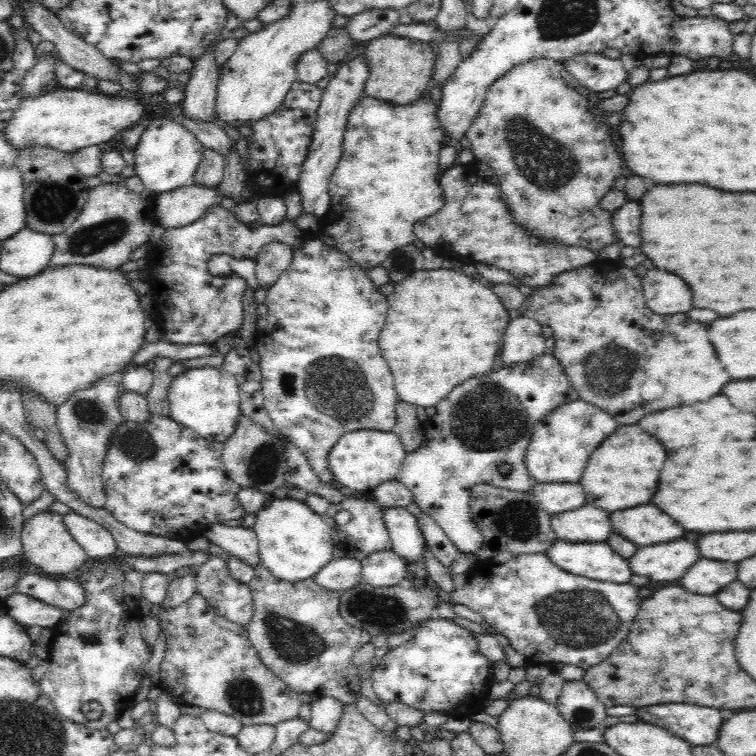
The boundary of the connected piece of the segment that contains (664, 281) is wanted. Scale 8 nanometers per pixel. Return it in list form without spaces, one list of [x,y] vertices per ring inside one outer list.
[[[654,268],[641,278],[641,283],[646,306],[652,312],[670,316],[692,310],[692,294],[682,278]]]

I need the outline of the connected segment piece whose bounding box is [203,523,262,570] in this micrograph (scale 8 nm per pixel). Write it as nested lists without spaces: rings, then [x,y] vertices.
[[[216,523],[210,525],[203,535],[226,550],[230,557],[248,564],[254,570],[262,566],[258,541],[250,527],[222,527]]]

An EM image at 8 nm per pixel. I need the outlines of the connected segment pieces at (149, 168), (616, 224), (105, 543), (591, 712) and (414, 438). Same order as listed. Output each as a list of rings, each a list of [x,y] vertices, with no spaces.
[[[156,117],[152,118],[151,121],[145,126],[144,130],[142,130],[140,134],[140,140],[138,144],[135,146],[133,150],[133,156],[134,156],[134,165],[133,169],[135,170],[135,175],[140,178],[142,184],[144,185],[145,192],[150,192],[151,196],[154,196],[156,194],[162,194],[170,192],[171,190],[176,190],[177,188],[183,187],[183,186],[190,186],[192,185],[192,180],[194,178],[194,174],[196,172],[196,169],[198,168],[198,165],[201,161],[201,156],[203,155],[203,145],[201,142],[192,134],[189,130],[186,130],[180,123],[176,121],[176,119],[168,119],[168,117]]]
[[[626,201],[618,210],[612,212],[614,235],[621,246],[640,246],[640,206],[634,201]]]
[[[74,511],[64,514],[62,523],[72,539],[84,549],[88,558],[98,560],[115,554],[116,541],[111,532],[100,526],[100,523]]]
[[[583,680],[564,683],[556,708],[573,732],[607,726],[604,722],[607,706],[597,700],[594,691]]]
[[[399,401],[396,405],[397,422],[392,432],[404,445],[406,453],[415,452],[424,442],[426,422],[421,422],[416,415],[416,406]]]

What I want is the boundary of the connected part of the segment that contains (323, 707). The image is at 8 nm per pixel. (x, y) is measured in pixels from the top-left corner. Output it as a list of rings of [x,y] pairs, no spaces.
[[[323,693],[311,704],[311,716],[309,720],[309,728],[318,732],[331,735],[338,720],[342,716],[342,705],[345,701],[337,697],[330,697],[328,693]]]

